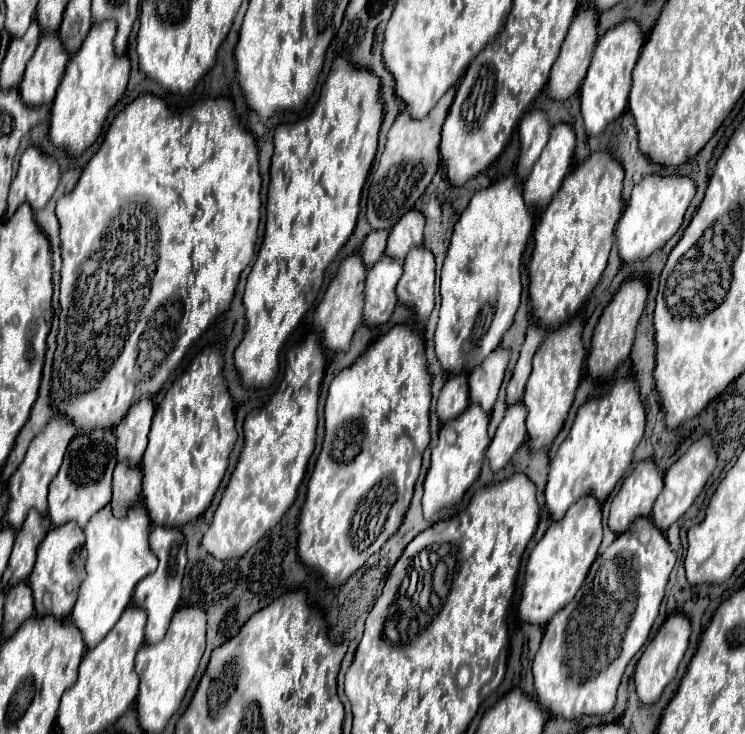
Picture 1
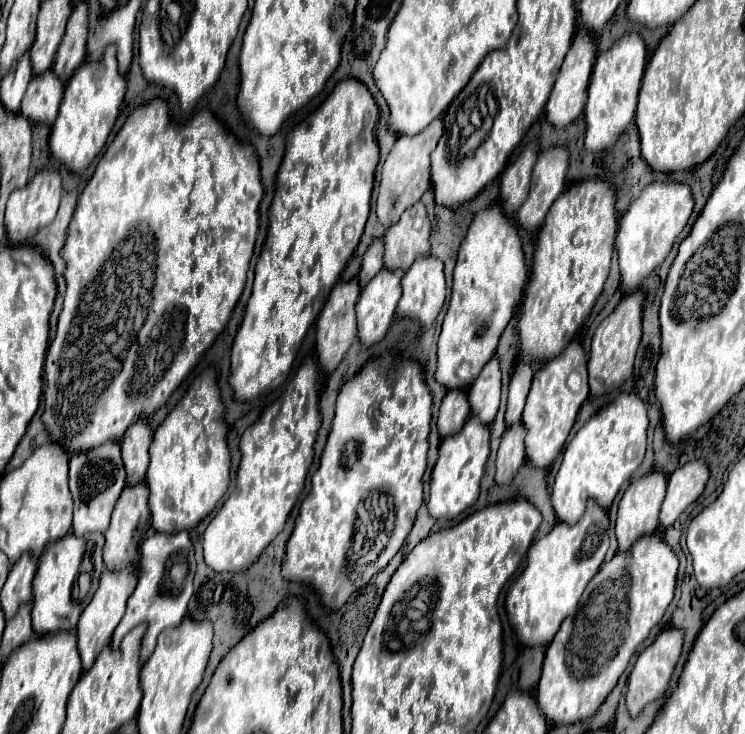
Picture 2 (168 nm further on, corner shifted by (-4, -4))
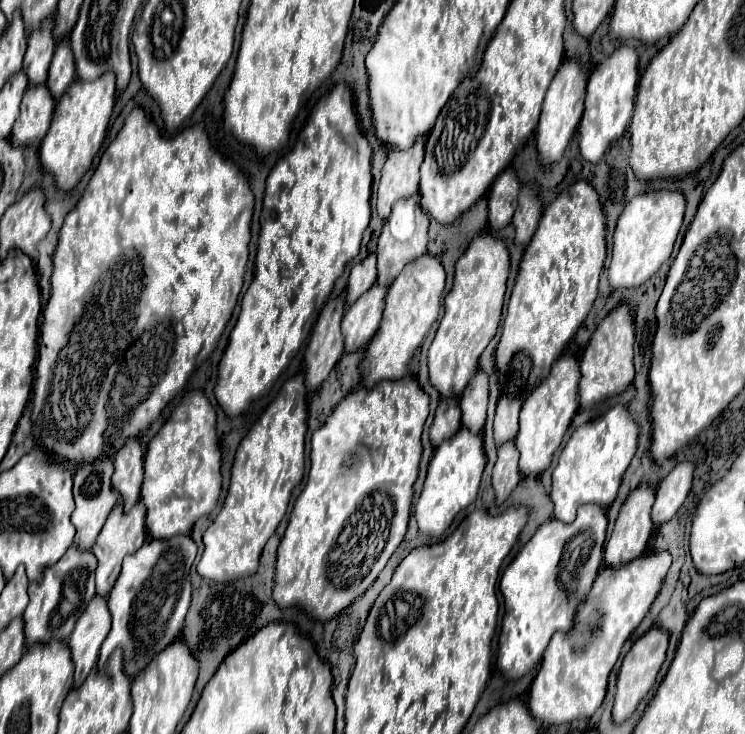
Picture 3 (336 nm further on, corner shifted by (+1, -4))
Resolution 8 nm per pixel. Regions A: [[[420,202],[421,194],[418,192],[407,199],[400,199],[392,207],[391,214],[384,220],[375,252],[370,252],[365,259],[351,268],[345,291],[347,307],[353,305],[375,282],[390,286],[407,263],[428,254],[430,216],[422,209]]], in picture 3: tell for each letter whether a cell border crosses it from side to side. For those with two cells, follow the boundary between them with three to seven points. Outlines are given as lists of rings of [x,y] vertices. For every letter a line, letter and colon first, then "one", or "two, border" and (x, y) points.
A: two, border (375, 252), (376, 267), (376, 281)

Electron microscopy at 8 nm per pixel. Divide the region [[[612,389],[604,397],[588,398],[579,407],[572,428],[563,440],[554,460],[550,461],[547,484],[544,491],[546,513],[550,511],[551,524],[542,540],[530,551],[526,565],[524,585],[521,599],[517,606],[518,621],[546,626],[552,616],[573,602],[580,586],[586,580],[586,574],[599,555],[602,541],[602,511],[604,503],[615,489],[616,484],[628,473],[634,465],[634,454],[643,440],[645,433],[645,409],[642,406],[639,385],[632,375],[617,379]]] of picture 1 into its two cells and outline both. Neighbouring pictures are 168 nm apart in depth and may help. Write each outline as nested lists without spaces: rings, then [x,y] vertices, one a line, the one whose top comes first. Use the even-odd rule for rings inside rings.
[[[632,375],[618,378],[613,384],[604,397],[592,396],[579,407],[572,428],[549,463],[544,497],[551,522],[562,519],[584,494],[594,494],[598,503],[603,504],[635,463],[634,454],[643,440],[646,420],[639,385]]]
[[[592,493],[582,495],[576,503],[568,508],[562,519],[551,522],[542,540],[530,551],[530,557],[528,557],[526,565],[526,576],[524,577],[524,589],[522,589],[521,594],[522,598],[517,606],[518,621],[544,627],[552,619],[552,616],[560,611],[561,607],[573,602],[580,586],[586,580],[586,574],[588,574],[590,566],[599,555],[600,542],[603,538],[602,525],[601,503],[598,503]]]

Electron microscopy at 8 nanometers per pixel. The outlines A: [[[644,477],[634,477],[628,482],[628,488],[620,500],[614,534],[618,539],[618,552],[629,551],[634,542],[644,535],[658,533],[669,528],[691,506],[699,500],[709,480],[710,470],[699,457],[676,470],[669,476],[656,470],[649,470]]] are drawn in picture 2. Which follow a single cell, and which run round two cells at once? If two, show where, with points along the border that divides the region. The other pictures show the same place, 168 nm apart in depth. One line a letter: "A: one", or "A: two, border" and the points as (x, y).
A: two, border (667, 476), (666, 491), (658, 512), (658, 525), (660, 528)

